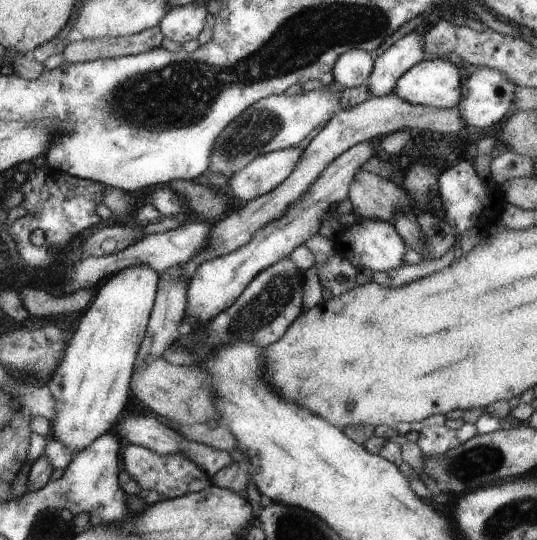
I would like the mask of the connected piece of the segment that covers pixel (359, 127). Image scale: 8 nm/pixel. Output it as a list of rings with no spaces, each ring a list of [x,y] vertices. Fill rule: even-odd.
[[[396,93],[383,97],[372,97],[349,109],[339,108],[338,112],[325,124],[323,130],[318,132],[318,135],[303,149],[303,156],[294,172],[279,187],[267,192],[266,195],[249,200],[244,208],[240,208],[236,212],[229,211],[220,220],[213,222],[209,245],[194,255],[191,261],[177,266],[181,266],[183,274],[190,279],[203,262],[244,246],[260,227],[282,216],[288,207],[304,194],[309,184],[314,182],[314,179],[325,169],[325,166],[332,162],[332,159],[354,145],[368,143],[369,140],[378,138],[378,136],[387,137],[401,130],[456,134],[465,126],[467,124],[458,107],[436,108],[417,105],[401,99]]]

